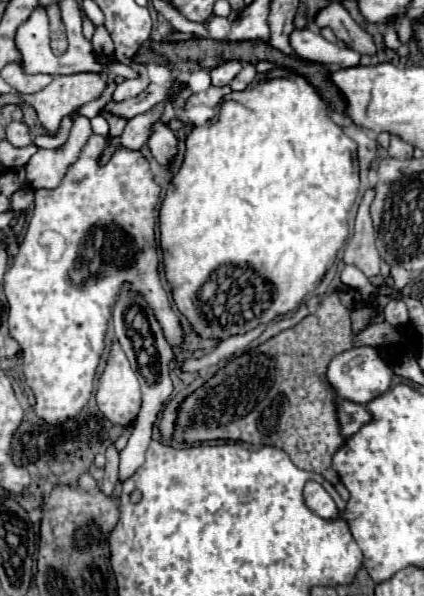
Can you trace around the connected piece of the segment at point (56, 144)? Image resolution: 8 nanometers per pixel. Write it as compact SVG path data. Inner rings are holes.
M70 114L70 116L66 116L66 118L62 120L62 124L60 124L60 128L58 128L56 134L38 136L38 138L34 140L34 144L40 146L40 148L60 148L60 146L66 142L72 124L74 124L74 114Z

